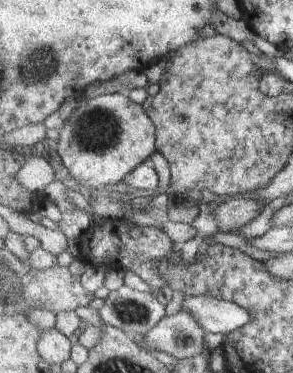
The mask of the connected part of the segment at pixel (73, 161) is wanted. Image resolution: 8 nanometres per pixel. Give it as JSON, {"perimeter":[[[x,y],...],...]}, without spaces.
{"perimeter":[[[120,90],[96,98],[79,98],[76,109],[65,122],[59,130],[57,151],[72,177],[78,181],[79,185],[89,190],[102,188],[111,191],[119,181],[124,181],[127,175],[143,162],[149,162],[149,157],[156,151],[158,129],[154,121],[149,117],[143,105],[135,103],[129,95]]]}

